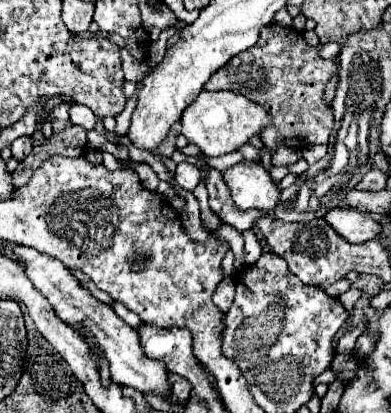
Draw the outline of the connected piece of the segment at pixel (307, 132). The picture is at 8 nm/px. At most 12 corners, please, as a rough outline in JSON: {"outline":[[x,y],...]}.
{"outline":[[266,25],[204,85],[266,107],[260,139],[306,149],[334,127],[338,69],[292,27]]}

